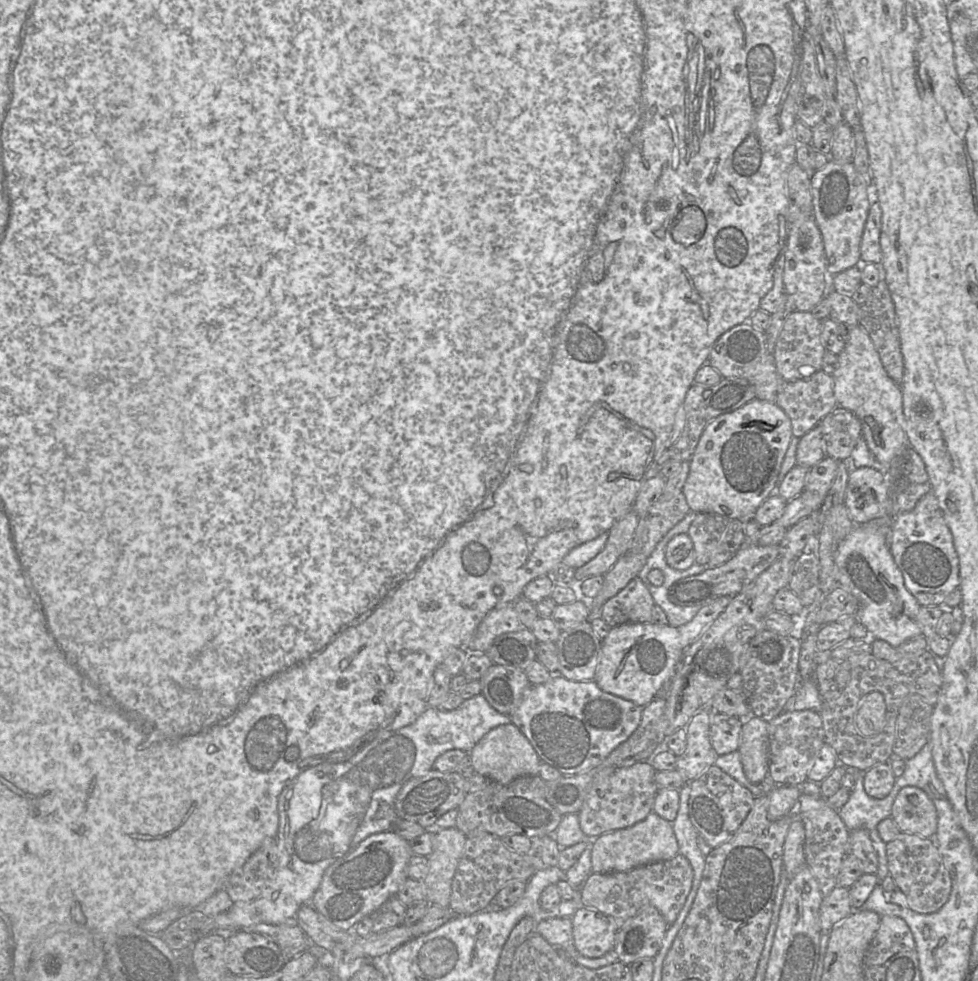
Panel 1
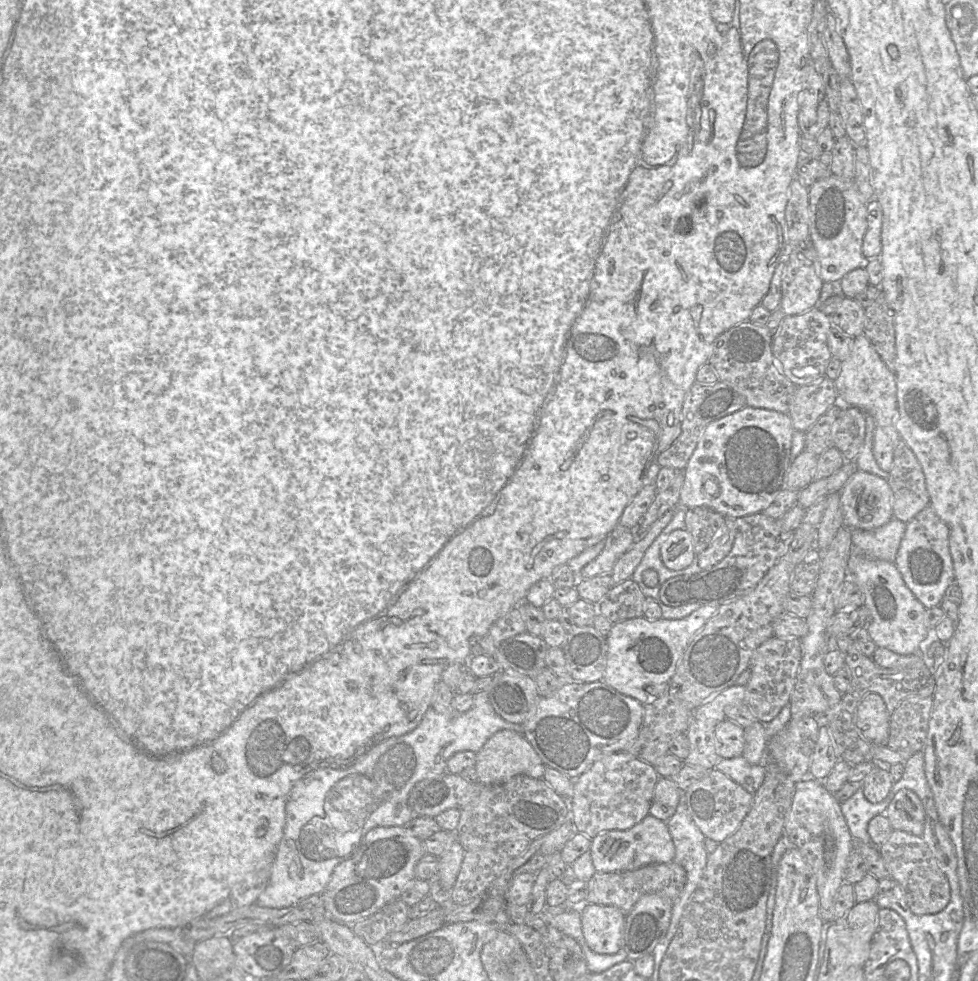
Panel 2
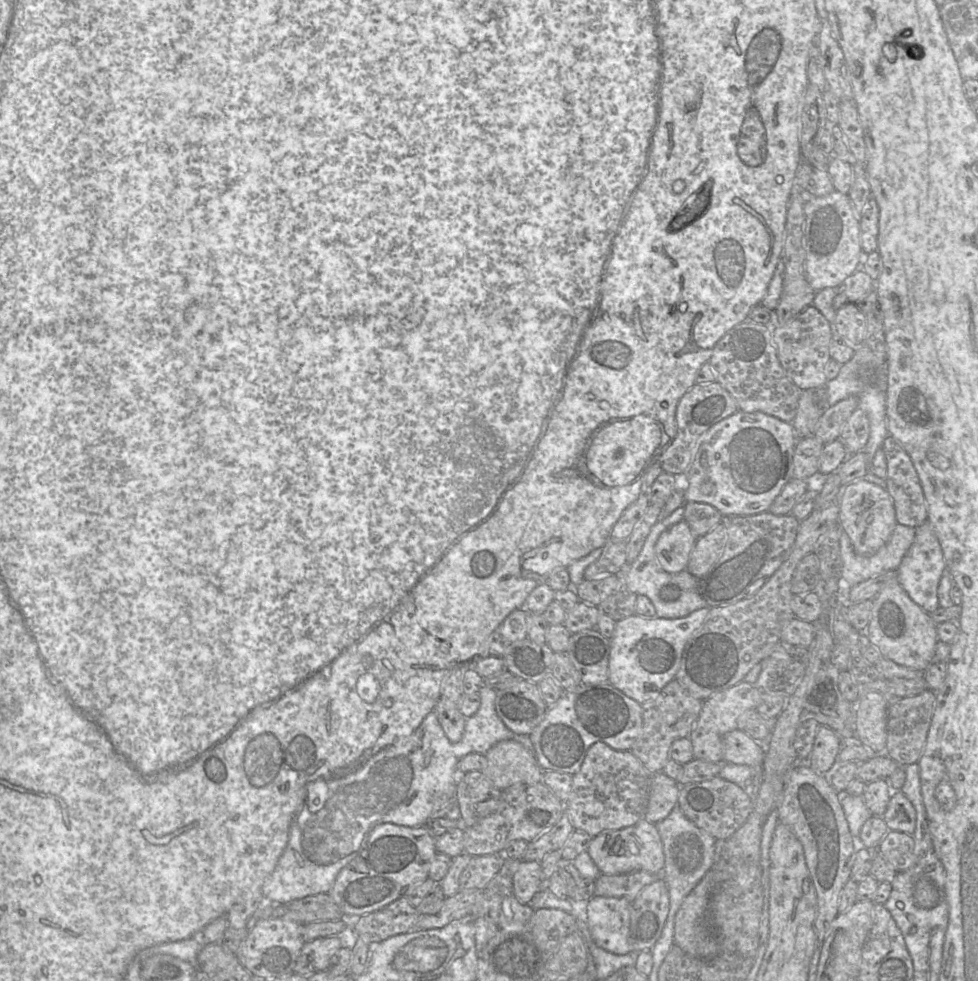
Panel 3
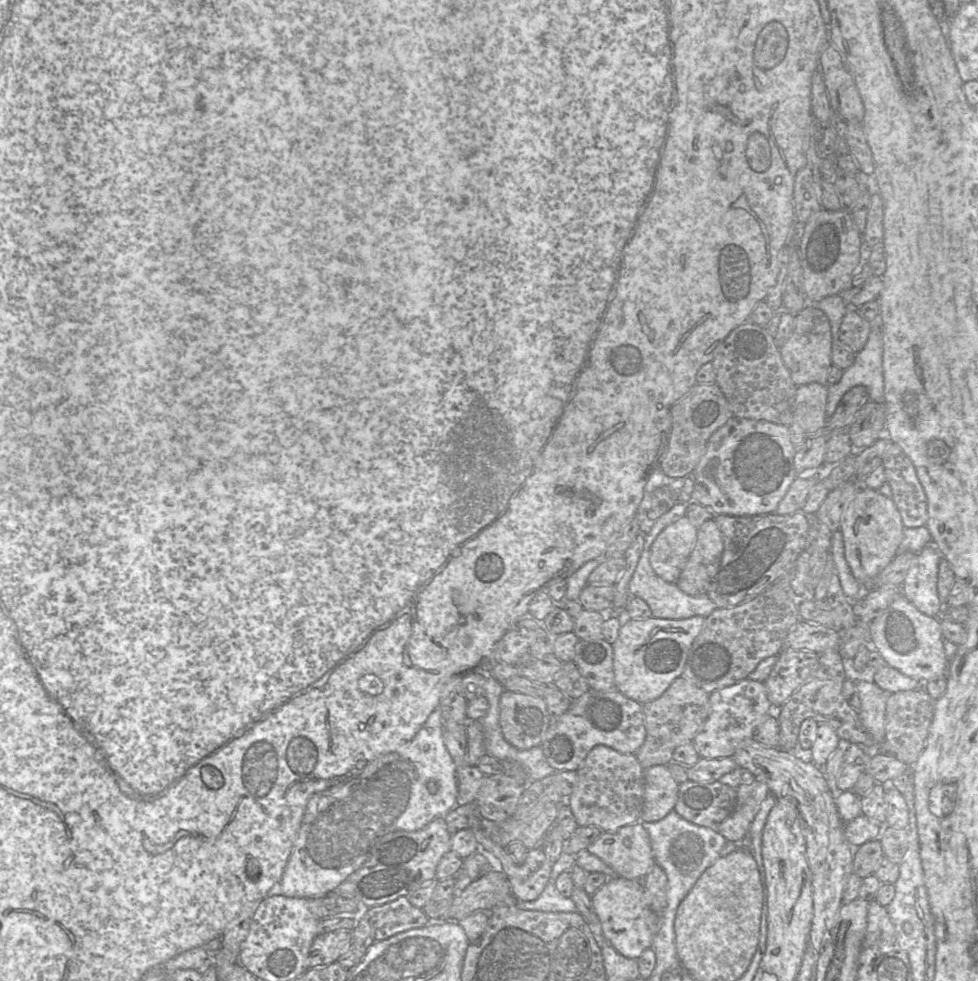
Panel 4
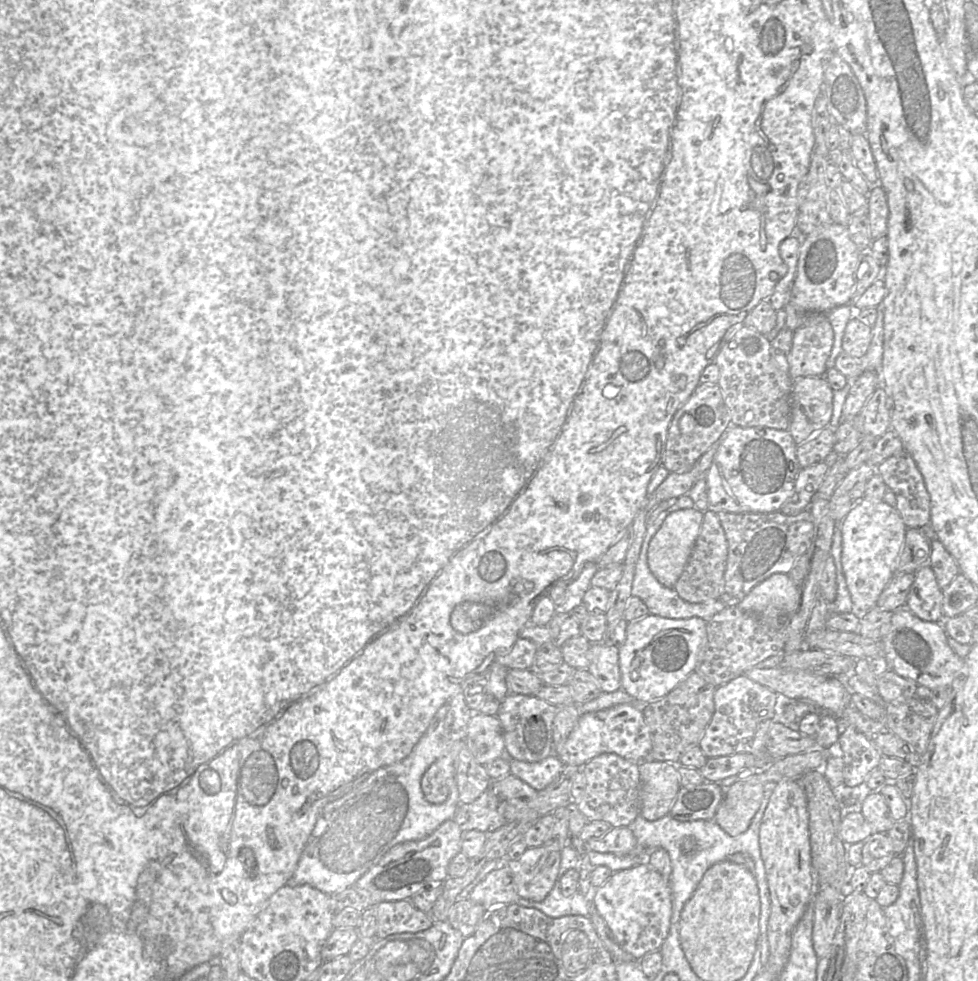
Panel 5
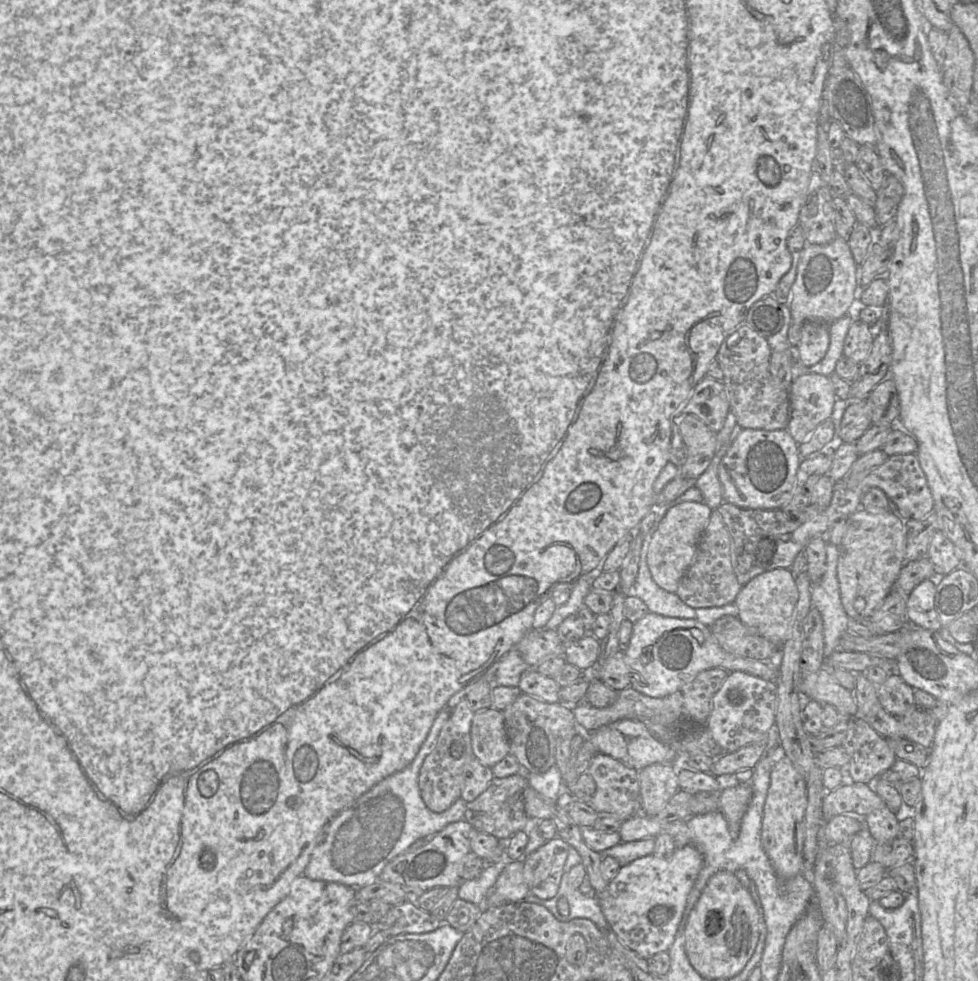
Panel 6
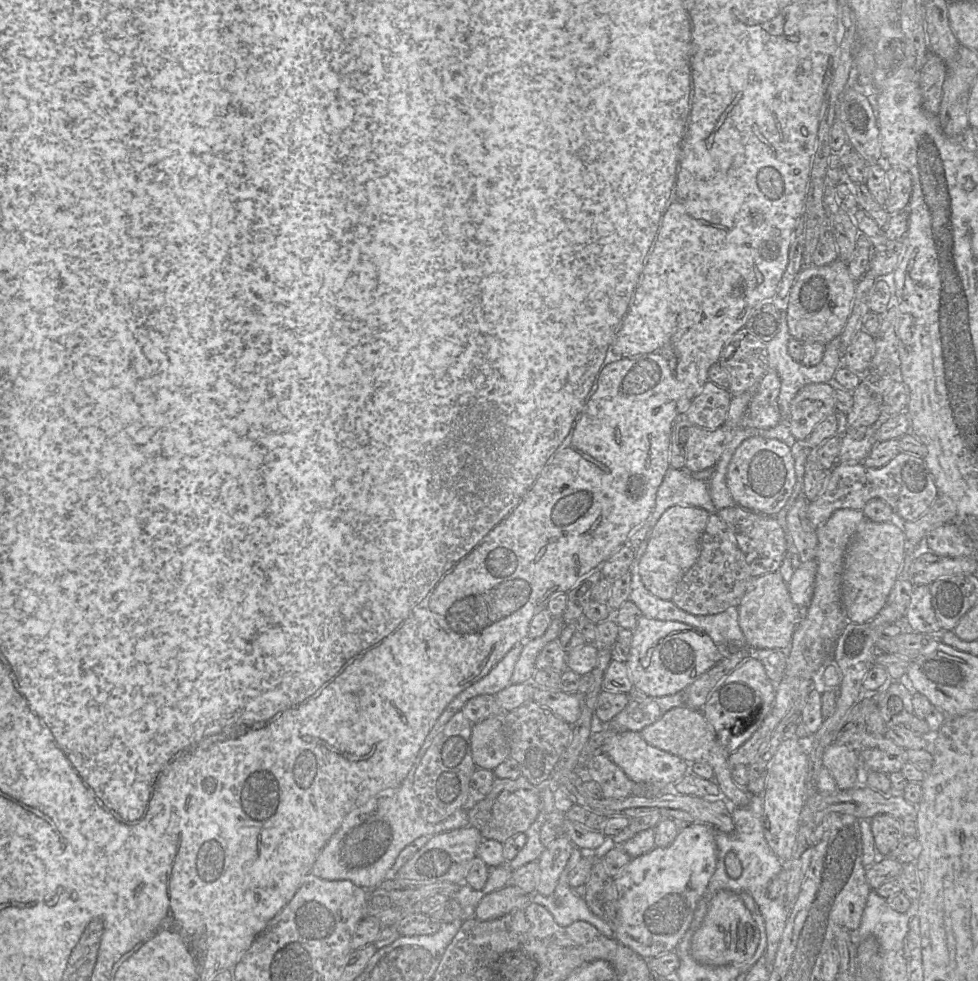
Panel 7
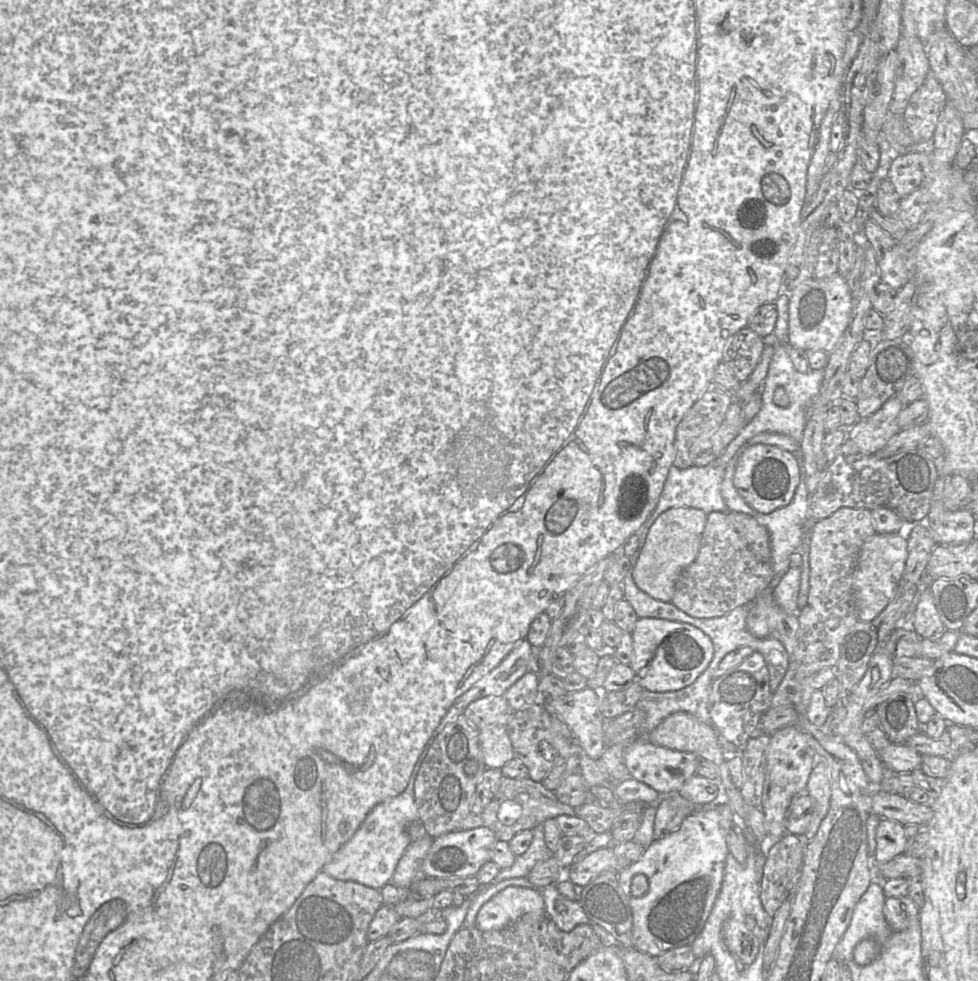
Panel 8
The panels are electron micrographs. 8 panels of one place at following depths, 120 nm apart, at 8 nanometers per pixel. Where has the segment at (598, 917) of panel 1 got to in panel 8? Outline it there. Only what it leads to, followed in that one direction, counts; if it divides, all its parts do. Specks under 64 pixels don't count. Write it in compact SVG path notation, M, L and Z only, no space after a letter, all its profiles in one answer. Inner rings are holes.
M725 800L698 807L684 818L677 830L655 839L645 848L638 861L617 876L619 886L629 897L633 917L633 947L655 958L671 949L694 942L702 931L722 886L725 862L730 853L727 834L733 823L733 811ZM636 874L643 874L648 879L648 892L643 897L631 895L631 881Z

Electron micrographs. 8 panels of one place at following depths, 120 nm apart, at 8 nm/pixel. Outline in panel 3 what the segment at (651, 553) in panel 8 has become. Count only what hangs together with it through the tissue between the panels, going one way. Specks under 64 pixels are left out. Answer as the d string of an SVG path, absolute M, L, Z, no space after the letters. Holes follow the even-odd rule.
M684 520L665 530L655 545L660 566L668 573L685 570L696 539Z

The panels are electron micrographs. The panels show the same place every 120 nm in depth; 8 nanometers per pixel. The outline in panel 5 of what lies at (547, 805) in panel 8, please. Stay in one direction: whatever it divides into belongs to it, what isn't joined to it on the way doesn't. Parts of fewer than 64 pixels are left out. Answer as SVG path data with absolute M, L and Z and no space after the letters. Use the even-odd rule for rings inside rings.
M491 787L472 803L460 803L452 820L462 831L478 830L485 833L494 832L506 823L503 805Z

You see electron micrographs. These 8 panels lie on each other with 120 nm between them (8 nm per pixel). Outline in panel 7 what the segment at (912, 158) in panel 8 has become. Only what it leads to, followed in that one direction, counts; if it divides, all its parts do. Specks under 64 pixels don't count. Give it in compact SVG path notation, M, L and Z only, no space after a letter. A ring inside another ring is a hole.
M887 167L888 198L883 208L890 215L904 211L912 194L912 179L907 171L900 168Z

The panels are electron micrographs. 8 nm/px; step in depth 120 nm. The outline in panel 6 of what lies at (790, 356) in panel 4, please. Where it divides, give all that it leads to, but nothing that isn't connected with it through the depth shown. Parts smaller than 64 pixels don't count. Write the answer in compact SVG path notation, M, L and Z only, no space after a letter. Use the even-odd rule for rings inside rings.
M804 322L801 328L801 339L797 346L798 359L810 367L820 362L830 345L829 324L823 322Z

